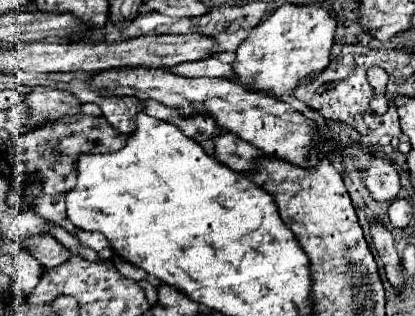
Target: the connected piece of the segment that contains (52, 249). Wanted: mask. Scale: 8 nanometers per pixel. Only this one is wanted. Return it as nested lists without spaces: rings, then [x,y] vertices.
[[[41,235],[39,239],[41,239],[41,243],[39,243],[37,251],[33,253],[33,257],[35,257],[43,267],[53,269],[53,267],[57,267],[57,265],[63,265],[65,259],[71,257],[69,249],[65,249],[55,237],[51,237],[51,235]]]

